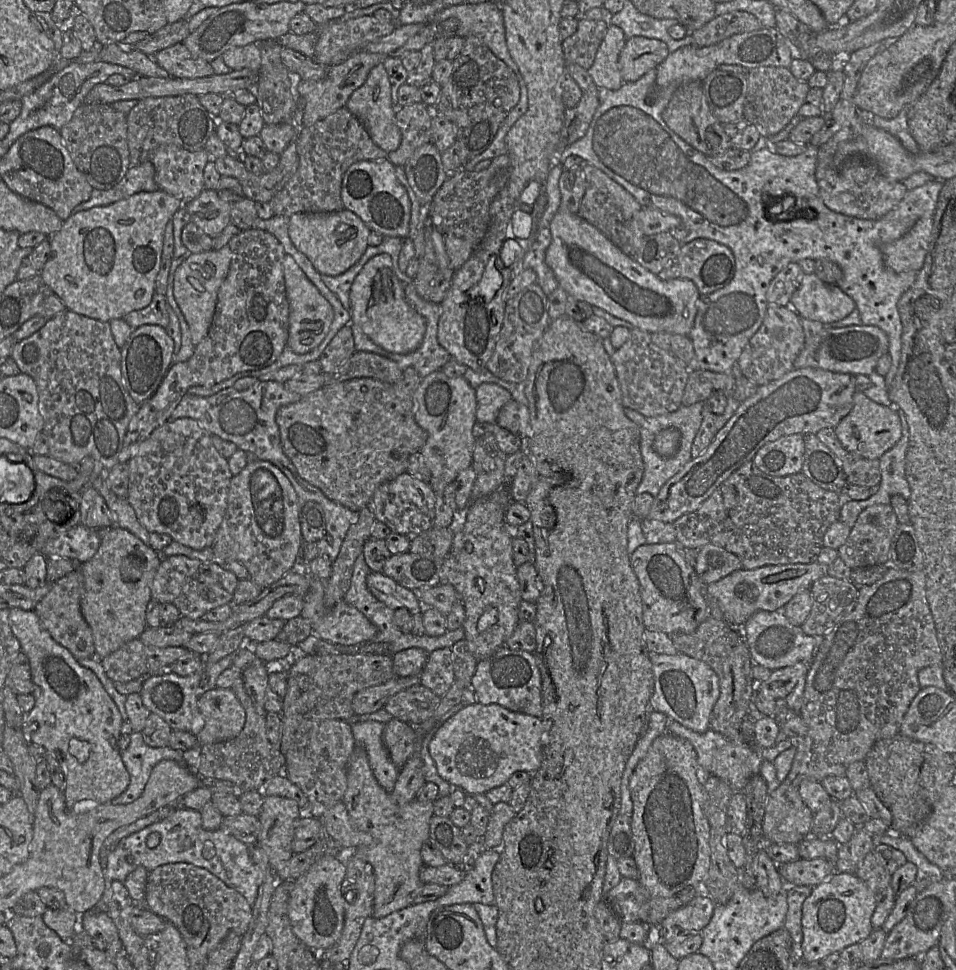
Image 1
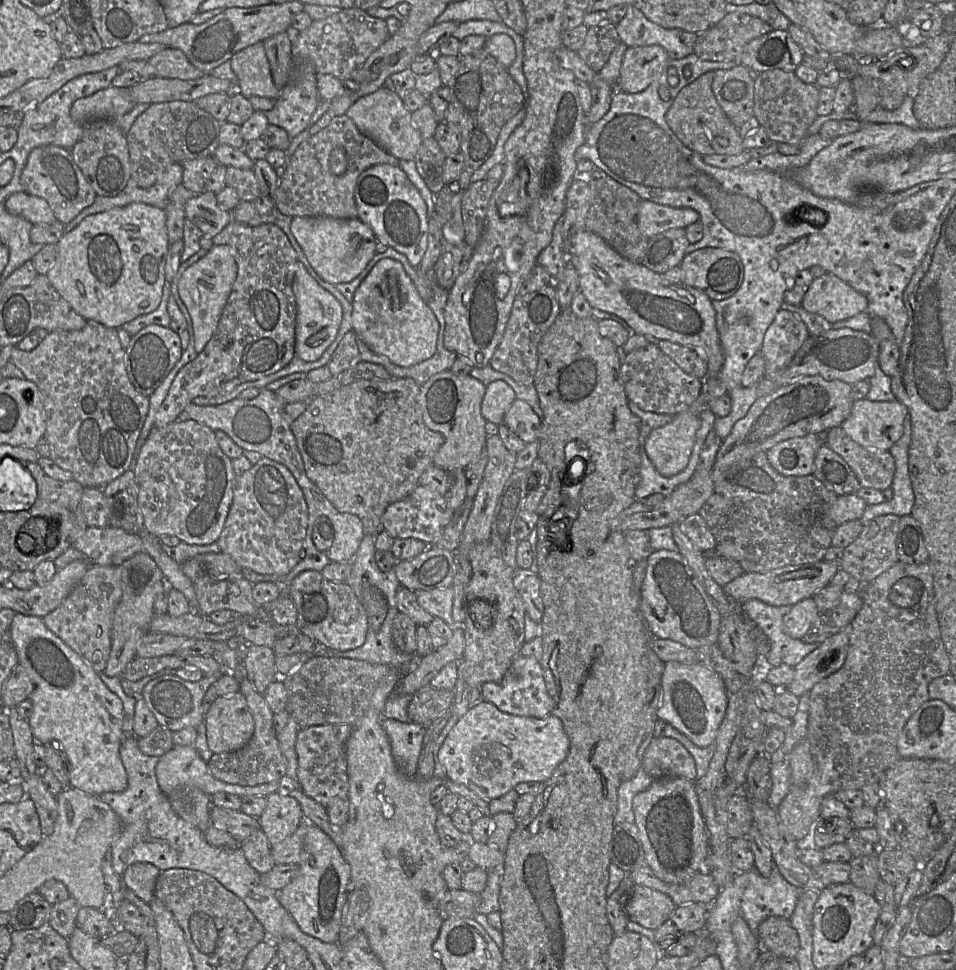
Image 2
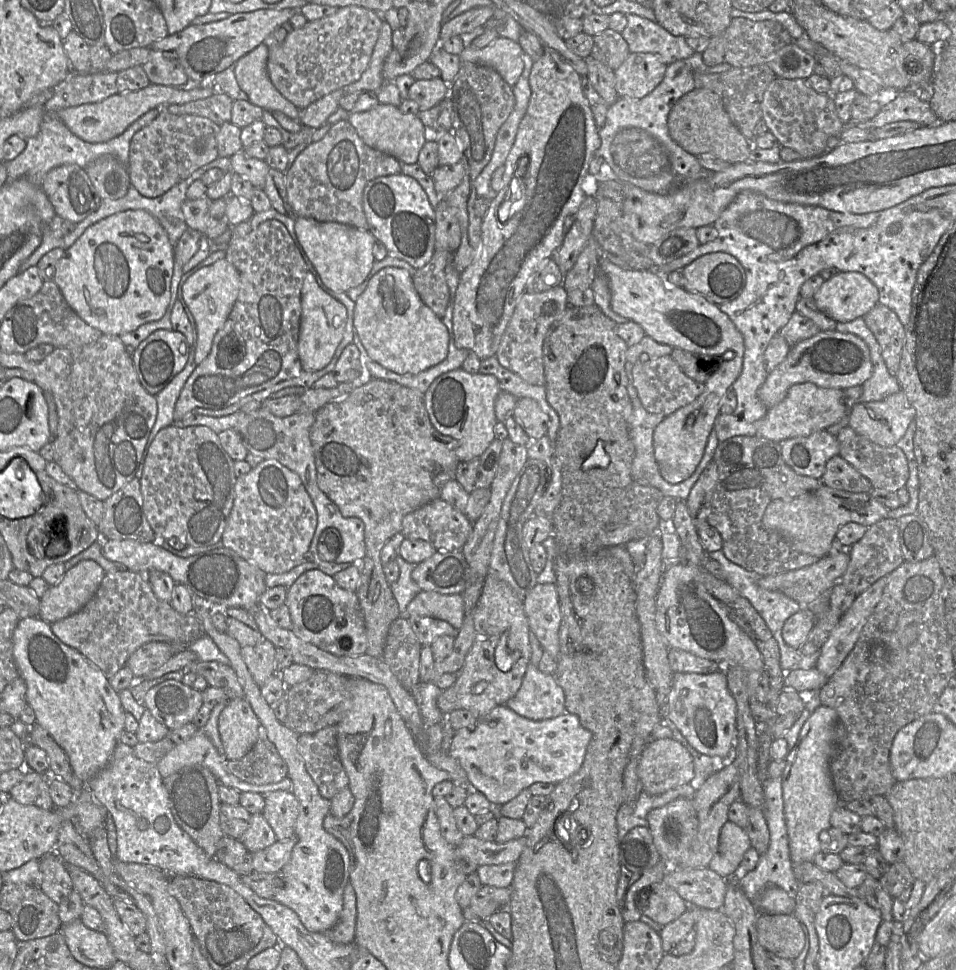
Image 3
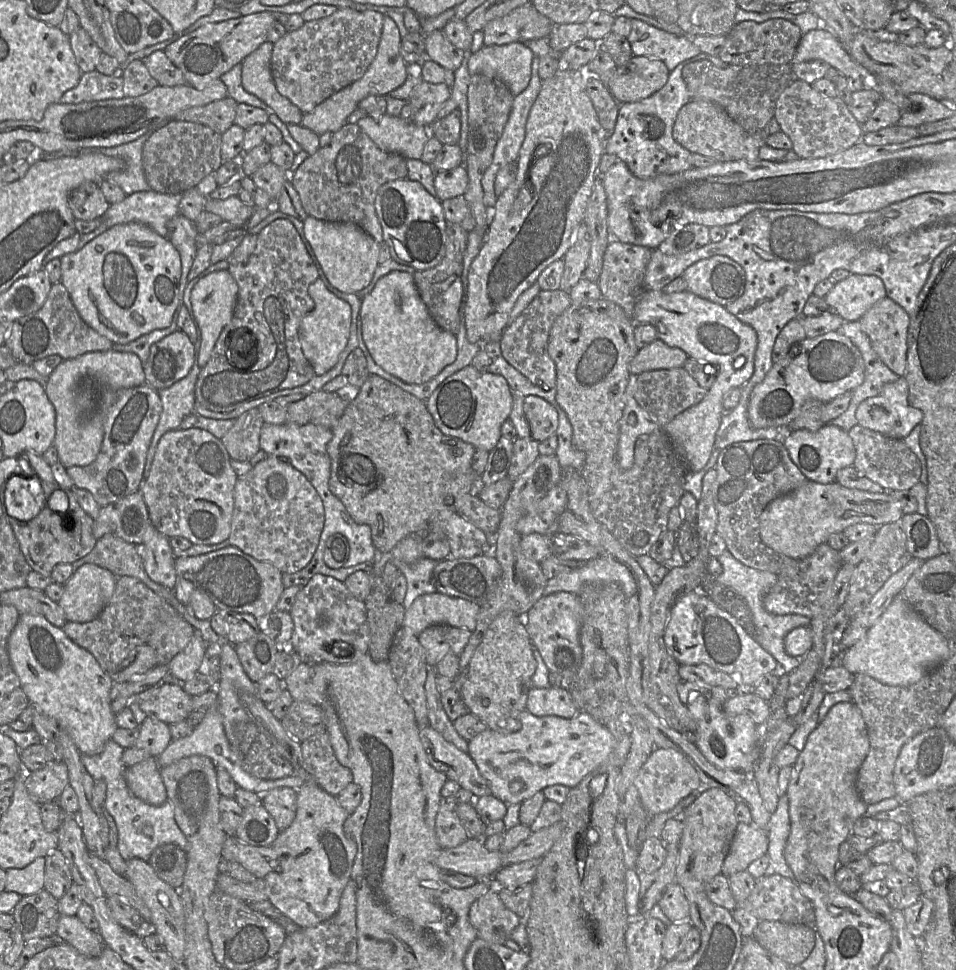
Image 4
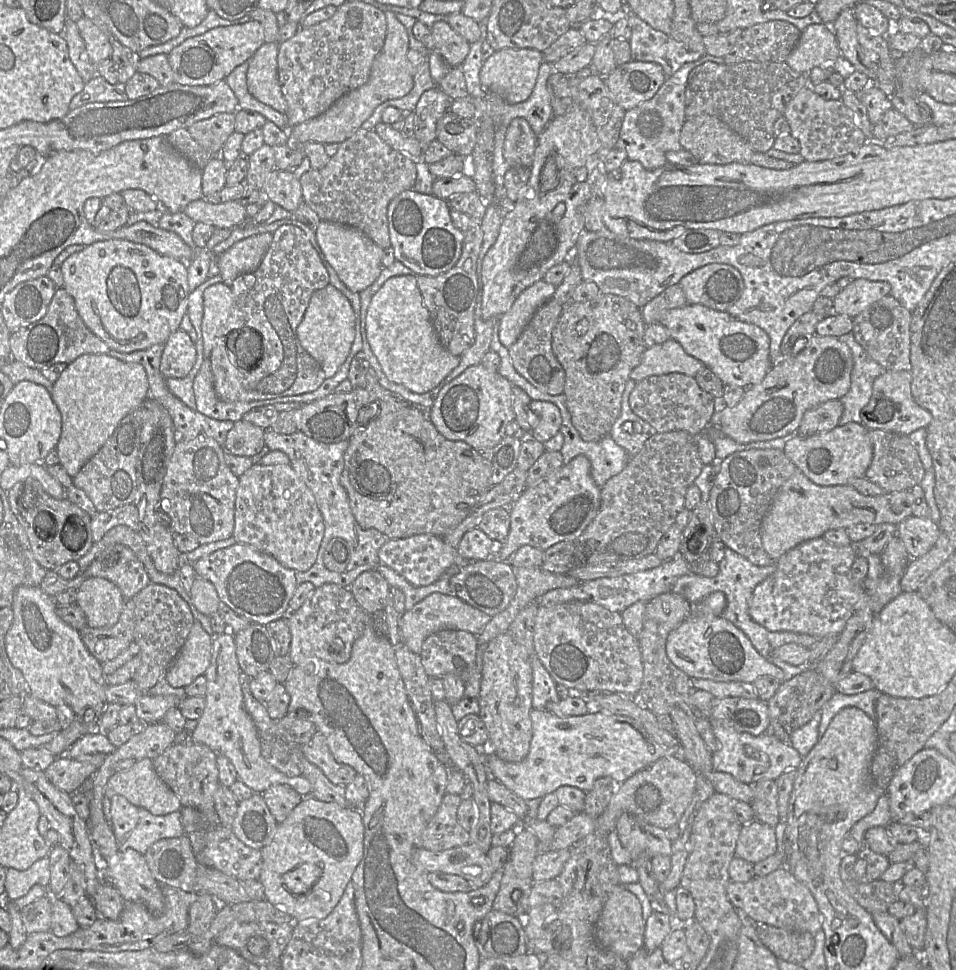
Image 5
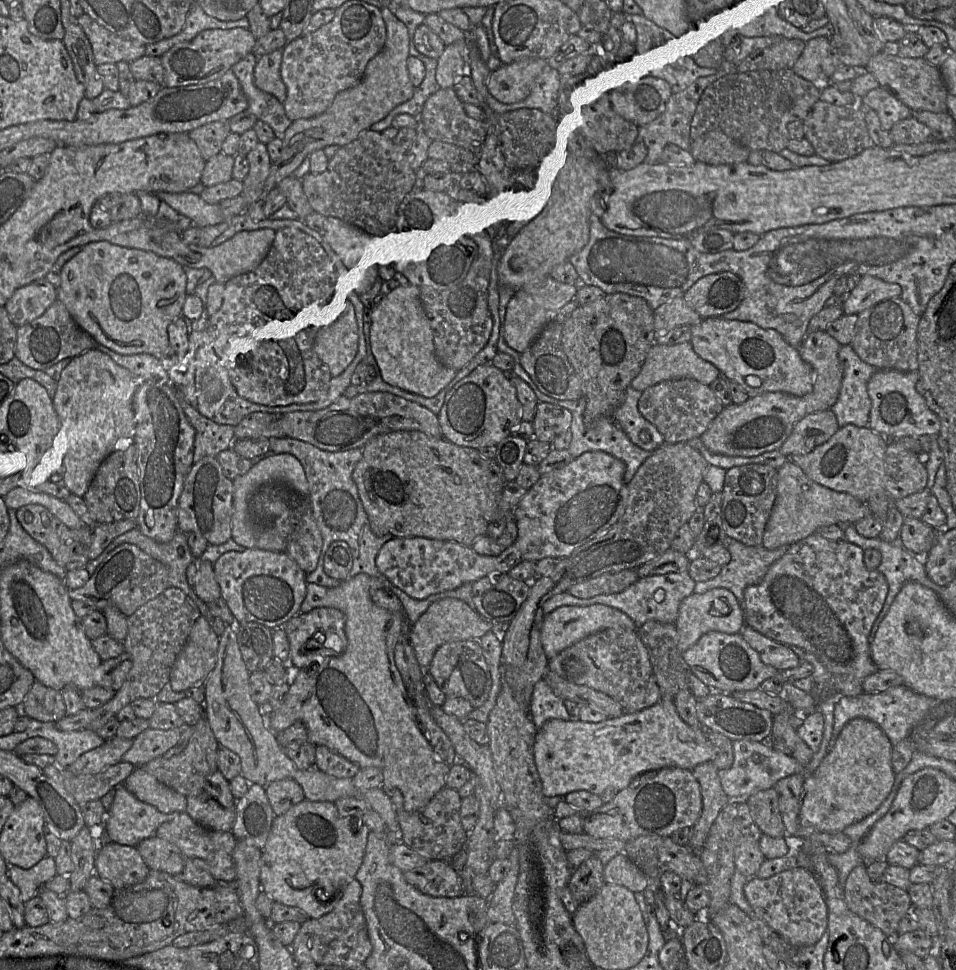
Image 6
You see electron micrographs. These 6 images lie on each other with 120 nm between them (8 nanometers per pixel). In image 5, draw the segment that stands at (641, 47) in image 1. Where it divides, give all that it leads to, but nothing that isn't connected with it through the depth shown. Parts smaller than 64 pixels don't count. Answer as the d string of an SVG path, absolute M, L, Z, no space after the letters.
M631 60L603 79L617 104L627 111L654 97L667 78L661 65Z

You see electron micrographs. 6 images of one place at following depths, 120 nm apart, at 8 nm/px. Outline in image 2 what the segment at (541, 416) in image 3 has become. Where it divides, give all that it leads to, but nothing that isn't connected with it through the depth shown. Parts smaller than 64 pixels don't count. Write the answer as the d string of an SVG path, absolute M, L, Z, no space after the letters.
M516 398L506 411L502 424L528 444L538 441L542 421L526 401Z

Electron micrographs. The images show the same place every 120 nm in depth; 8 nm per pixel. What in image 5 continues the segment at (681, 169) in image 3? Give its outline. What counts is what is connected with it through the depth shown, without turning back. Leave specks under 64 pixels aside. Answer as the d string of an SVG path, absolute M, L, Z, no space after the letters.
M709 54L703 55L695 62L686 63L675 74L666 79L654 97L625 112L615 148L625 150L628 160L638 161L645 169L654 170L668 163L667 151L682 150L679 138L686 120L685 91L688 76L695 67L706 61L720 65L726 63L723 57Z

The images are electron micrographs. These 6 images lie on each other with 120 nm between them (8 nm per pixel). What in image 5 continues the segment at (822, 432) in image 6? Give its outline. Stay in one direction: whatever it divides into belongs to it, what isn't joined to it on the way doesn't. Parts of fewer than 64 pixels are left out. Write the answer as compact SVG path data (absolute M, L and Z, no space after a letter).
M839 399L826 401L807 410L796 434L807 437L835 428L839 425L843 410L843 404Z

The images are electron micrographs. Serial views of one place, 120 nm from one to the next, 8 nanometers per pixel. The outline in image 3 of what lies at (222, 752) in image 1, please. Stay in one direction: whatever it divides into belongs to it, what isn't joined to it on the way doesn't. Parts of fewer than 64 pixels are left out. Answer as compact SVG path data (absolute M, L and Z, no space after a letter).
M263 725L258 727L258 736L251 750L238 760L223 760L223 767L229 774L252 785L278 783L287 777L288 768L268 739Z

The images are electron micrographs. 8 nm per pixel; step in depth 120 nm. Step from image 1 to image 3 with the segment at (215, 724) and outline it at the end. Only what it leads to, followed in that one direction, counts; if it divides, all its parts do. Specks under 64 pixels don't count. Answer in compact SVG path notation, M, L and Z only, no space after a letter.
M245 698L227 702L218 720L218 731L224 748L224 758L238 760L253 747L260 722Z

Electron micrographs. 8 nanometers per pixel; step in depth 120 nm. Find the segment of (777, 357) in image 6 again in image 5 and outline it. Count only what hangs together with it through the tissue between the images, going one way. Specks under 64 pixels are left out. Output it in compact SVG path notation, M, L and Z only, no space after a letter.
M690 304L660 314L661 324L689 355L700 360L714 372L724 385L748 388L760 383L773 363L769 355L770 340L760 327L701 304Z

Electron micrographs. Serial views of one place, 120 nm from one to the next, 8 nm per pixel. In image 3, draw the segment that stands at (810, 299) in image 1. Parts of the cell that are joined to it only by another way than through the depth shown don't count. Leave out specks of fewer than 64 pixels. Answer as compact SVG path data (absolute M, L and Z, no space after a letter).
M838 272L823 282L812 299L836 322L849 322L864 317L879 303L879 291L860 272Z

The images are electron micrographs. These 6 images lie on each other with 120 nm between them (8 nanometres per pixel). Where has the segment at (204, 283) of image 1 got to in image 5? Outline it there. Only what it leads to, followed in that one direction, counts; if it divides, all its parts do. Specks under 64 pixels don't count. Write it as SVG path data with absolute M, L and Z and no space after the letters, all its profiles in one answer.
M216 283L203 293L202 334L204 359L210 358L217 338L225 326L233 307L234 297L231 287L225 283Z

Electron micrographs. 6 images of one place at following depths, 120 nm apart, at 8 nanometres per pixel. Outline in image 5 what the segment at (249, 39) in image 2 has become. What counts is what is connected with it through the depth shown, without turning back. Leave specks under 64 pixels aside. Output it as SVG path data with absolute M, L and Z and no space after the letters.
M252 19L243 24L219 26L188 38L167 55L174 82L189 86L208 86L224 80L234 68L248 61L264 42L263 26Z

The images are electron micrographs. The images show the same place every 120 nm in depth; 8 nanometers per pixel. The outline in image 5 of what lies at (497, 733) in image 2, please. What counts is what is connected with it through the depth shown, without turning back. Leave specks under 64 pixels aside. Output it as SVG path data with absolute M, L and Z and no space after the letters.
M533 708L530 718L533 728L532 740L529 753L521 762L506 762L496 754L490 753L488 749L482 749L484 765L490 778L499 781L526 801L542 799L564 785L589 792L592 790L595 780L601 777L612 778L615 783L620 784L664 756L681 755L680 745L666 746L657 743L640 722L628 716L591 710L582 716L559 717L551 711Z

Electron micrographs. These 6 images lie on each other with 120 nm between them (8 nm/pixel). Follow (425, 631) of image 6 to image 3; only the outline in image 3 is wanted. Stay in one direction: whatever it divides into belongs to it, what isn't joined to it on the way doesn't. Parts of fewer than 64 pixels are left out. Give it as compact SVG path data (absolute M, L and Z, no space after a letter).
M421 591L409 603L404 616L436 618L459 630L466 617L465 603L461 594L444 595Z

